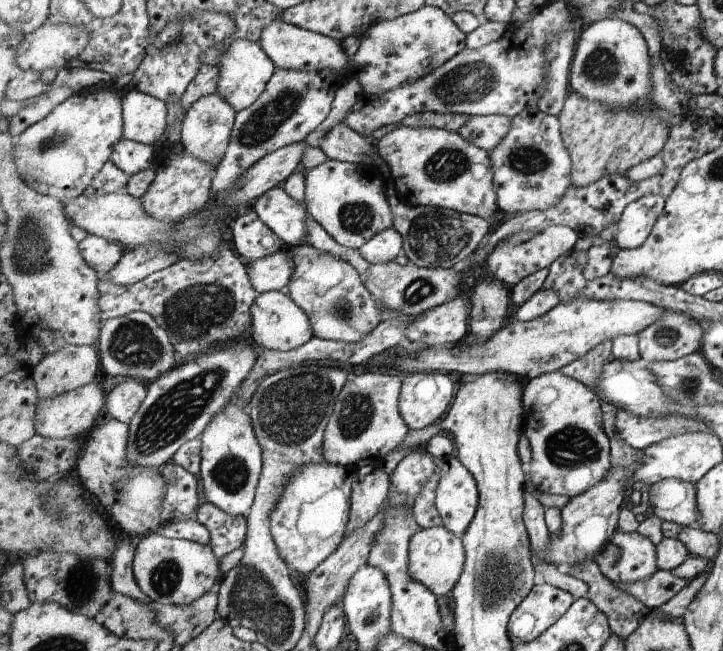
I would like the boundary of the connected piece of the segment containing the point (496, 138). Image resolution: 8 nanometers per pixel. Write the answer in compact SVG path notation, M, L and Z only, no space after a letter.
M471 115L458 133L475 146L491 152L507 136L511 124L513 119L505 115Z

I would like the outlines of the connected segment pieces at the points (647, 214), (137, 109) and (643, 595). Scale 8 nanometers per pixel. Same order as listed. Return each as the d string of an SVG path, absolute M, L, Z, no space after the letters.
M650 194L631 202L619 220L614 244L619 249L636 249L645 244L666 208L665 196Z
M134 87L126 89L123 98L124 136L146 145L154 145L167 131L167 102Z
M660 569L651 578L643 580L643 582L626 584L613 581L613 584L621 588L621 590L625 590L627 594L635 596L637 600L643 602L645 606L653 611L675 598L688 585L688 582L684 578L675 576L673 571Z

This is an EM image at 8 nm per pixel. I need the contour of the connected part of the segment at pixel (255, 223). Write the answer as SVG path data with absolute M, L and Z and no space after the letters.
M238 213L231 221L232 240L242 258L255 261L283 250L286 245L258 213Z

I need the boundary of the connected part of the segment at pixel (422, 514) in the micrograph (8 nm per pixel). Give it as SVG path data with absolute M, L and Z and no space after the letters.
M435 471L435 474L427 480L427 484L423 484L423 492L417 496L413 512L415 512L415 518L417 518L421 529L443 525L443 517L436 506L440 482L440 473L439 471Z

